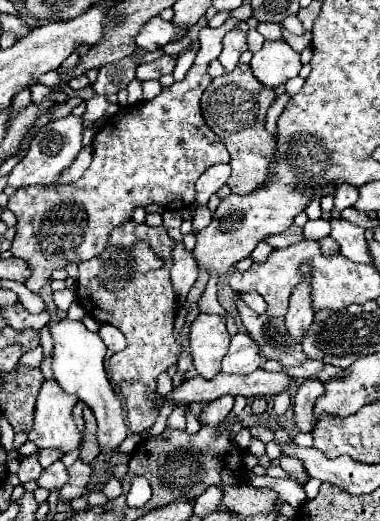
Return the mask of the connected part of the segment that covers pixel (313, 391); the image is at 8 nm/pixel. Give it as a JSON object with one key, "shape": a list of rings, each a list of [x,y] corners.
{"shape":[[[306,379],[306,381],[298,387],[298,391],[296,391],[294,399],[292,399],[294,423],[296,423],[296,427],[298,427],[302,433],[310,433],[310,431],[314,429],[316,419],[314,419],[312,411],[314,411],[316,397],[322,395],[322,389],[324,389],[322,381],[318,381],[318,379]]]}

